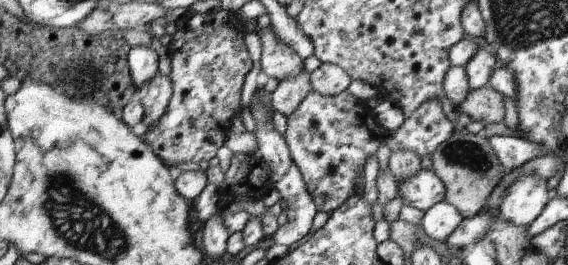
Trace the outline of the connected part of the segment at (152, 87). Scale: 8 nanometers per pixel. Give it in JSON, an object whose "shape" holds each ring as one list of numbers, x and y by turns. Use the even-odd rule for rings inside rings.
{"shape":[[158,73,154,76,154,80,142,84,136,90,136,97,144,108,141,122,143,130,156,126,162,120,173,98,173,89,174,83,170,82,170,77]]}

